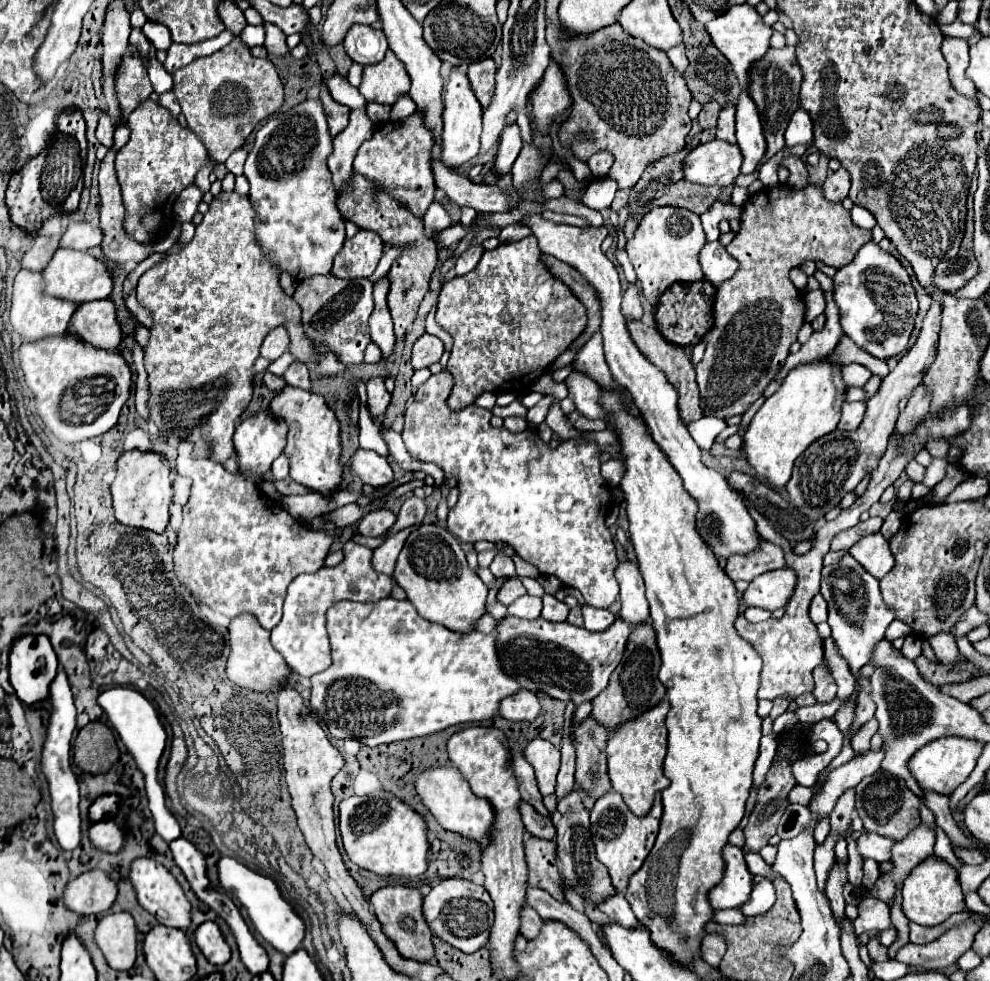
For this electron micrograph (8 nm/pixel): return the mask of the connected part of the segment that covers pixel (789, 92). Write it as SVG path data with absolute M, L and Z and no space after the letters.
M788 45L782 49L770 47L766 51L766 55L750 67L750 83L748 83L746 91L760 111L764 137L768 143L766 157L762 159L762 163L768 161L776 151L780 151L784 147L784 129L786 129L786 121L798 109L800 83L802 83L802 71L800 71L800 65L796 63L794 47L788 47Z

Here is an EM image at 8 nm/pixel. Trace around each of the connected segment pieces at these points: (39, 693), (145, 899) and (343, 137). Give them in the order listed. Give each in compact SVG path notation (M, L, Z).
M22 635L12 643L10 649L10 683L16 689L16 695L22 703L32 705L48 693L50 681L56 677L58 659L46 635Z
M138 857L132 861L132 867L128 871L128 879L136 889L136 897L138 903L156 917L158 923L168 925L168 927L178 927L178 929L186 929L190 925L190 903L182 891L182 887L178 885L178 881L174 879L174 875L158 861L150 859L150 857Z
M354 109L350 113L348 127L334 137L334 151L328 157L328 169L334 175L334 187L338 195L350 187L354 177L354 157L364 141L368 141L374 133L374 123L366 115L364 109Z

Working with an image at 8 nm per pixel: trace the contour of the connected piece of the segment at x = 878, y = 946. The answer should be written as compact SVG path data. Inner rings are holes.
M872 937L866 947L870 951L870 959L876 959L876 961L886 961L888 959L888 949L878 941L878 937Z

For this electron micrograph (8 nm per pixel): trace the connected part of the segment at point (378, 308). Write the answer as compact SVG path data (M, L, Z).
M384 275L380 281L374 283L374 311L370 315L370 335L372 341L380 347L382 357L388 357L394 347L394 325L386 303L388 287L390 287L388 275Z

